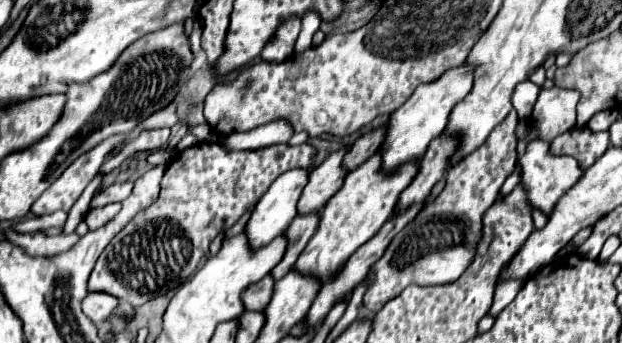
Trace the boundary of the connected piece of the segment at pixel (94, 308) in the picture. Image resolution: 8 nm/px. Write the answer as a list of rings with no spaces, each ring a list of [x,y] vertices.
[[[89,293],[83,299],[83,313],[95,323],[99,325],[115,307],[117,307],[119,299],[111,297],[107,293]]]

